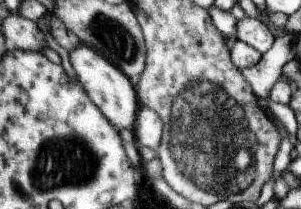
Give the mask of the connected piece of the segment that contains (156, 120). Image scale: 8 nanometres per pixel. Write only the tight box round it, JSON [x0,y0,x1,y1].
[133,106,164,152]

